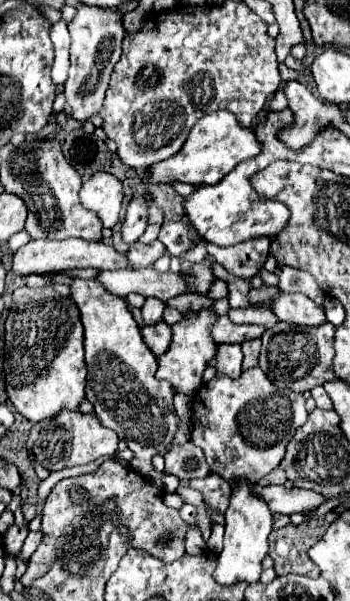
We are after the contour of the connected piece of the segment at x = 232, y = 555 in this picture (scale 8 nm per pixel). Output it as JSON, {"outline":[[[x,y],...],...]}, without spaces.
{"outline":[[[246,483],[234,487],[230,497],[230,507],[226,511],[226,535],[224,549],[218,555],[218,567],[214,571],[214,579],[222,585],[234,583],[256,583],[262,573],[262,559],[268,555],[268,535],[272,531],[272,511],[268,505],[250,495],[250,487]]]}

